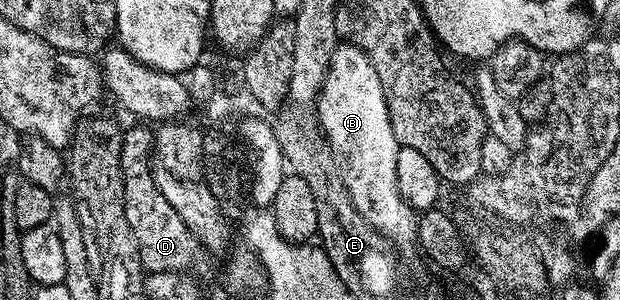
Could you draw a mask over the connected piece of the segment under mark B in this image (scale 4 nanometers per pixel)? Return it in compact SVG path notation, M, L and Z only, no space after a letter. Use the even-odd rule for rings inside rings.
M338 41L325 82L317 95L316 110L319 120L316 118L316 121L341 165L343 184L347 184L351 204L355 204L359 216L390 242L412 243L417 237L419 218L399 192L397 154L403 147L395 140L395 132L391 132L379 72L375 72L375 64L371 64L369 57L352 42Z

